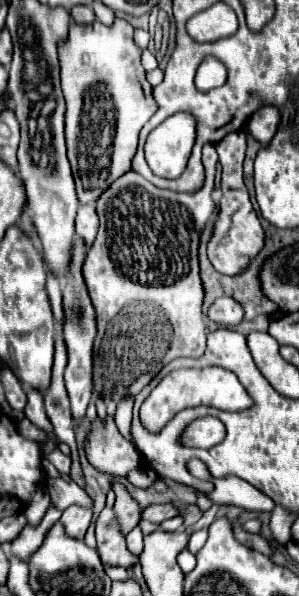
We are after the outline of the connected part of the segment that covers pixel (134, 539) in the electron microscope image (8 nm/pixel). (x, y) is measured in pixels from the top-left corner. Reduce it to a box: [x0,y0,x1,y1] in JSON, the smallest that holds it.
[126,527,144,556]

